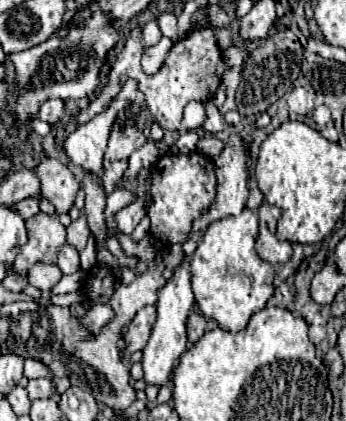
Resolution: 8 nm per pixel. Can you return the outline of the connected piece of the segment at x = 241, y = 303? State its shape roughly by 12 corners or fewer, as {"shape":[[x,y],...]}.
{"shape":[[258,217],[214,221],[190,265],[206,319],[238,333],[274,295]]}

